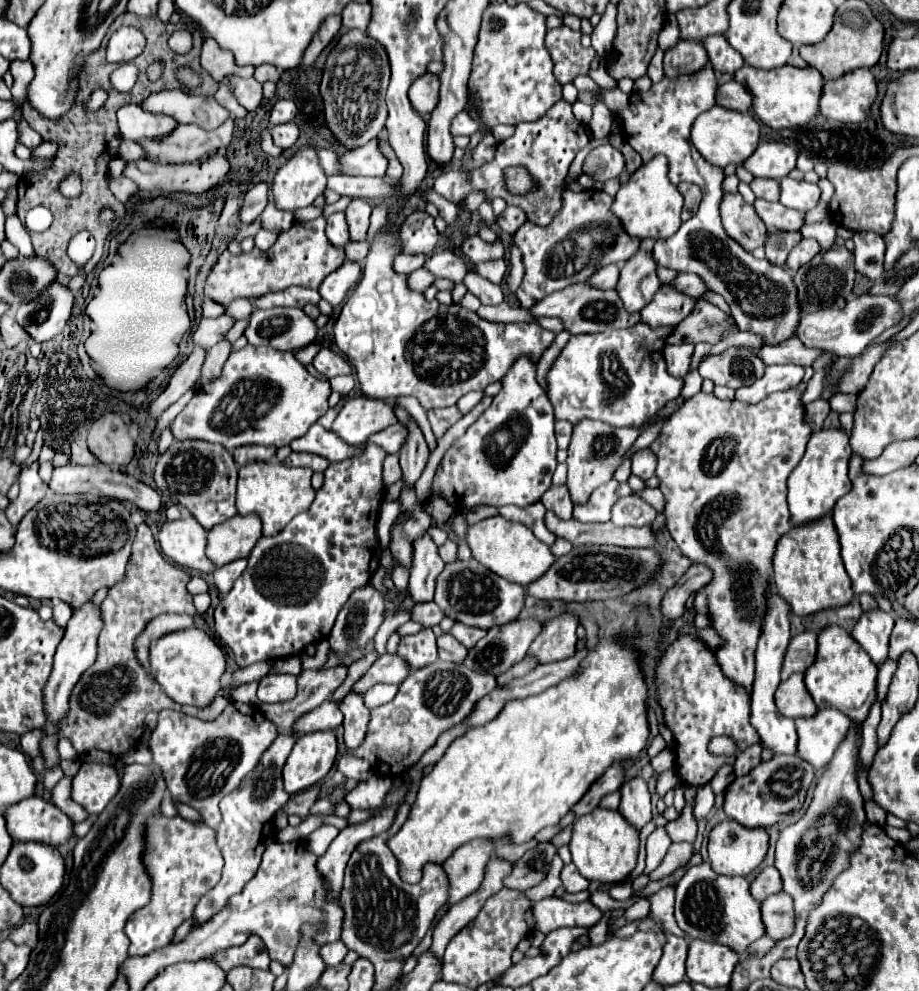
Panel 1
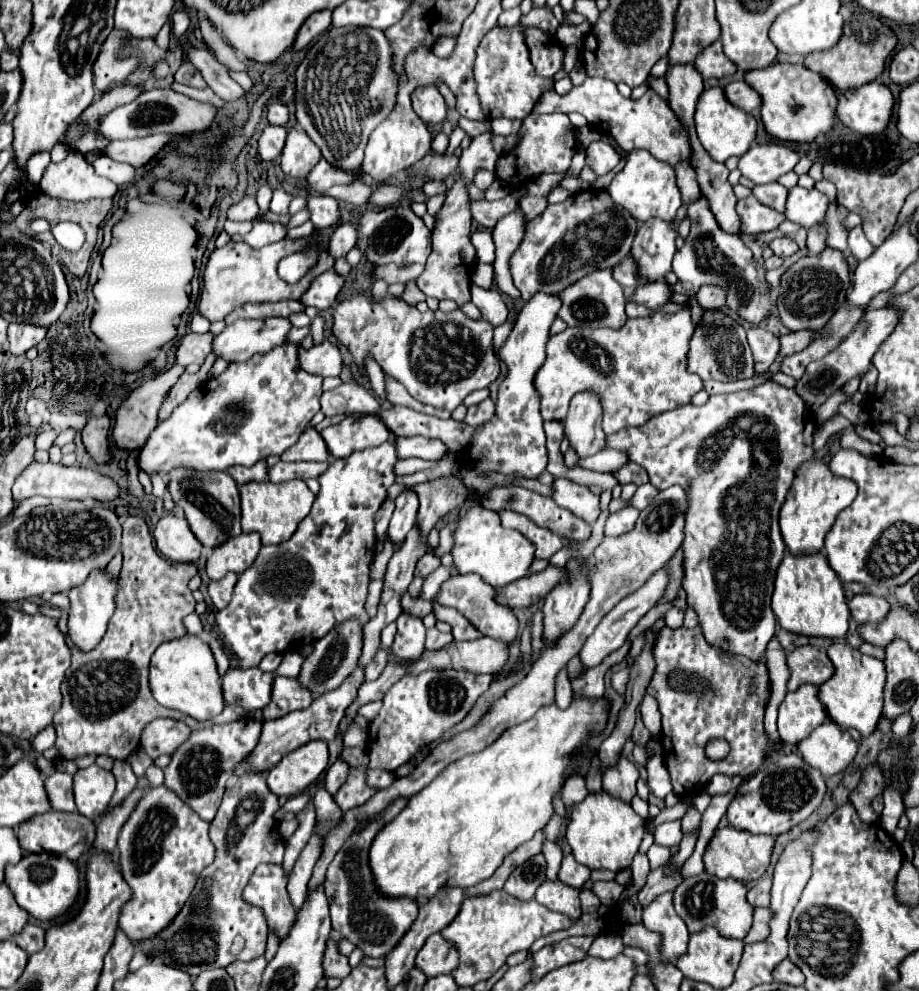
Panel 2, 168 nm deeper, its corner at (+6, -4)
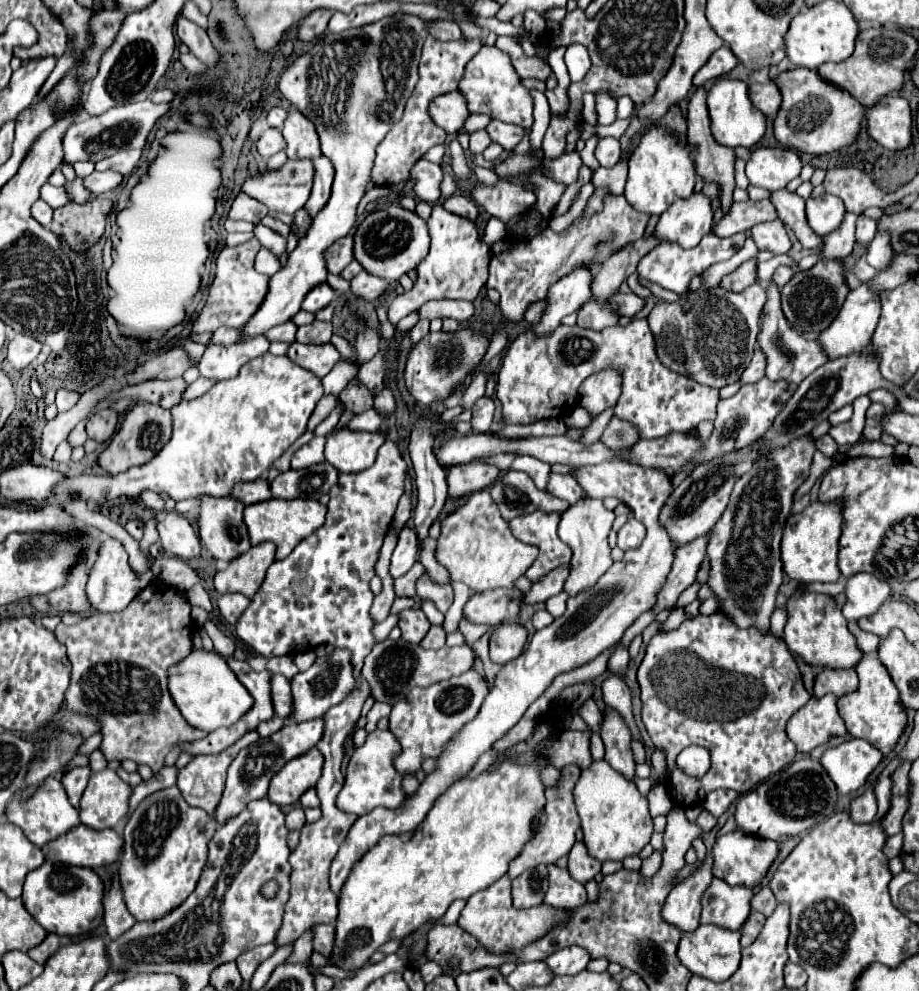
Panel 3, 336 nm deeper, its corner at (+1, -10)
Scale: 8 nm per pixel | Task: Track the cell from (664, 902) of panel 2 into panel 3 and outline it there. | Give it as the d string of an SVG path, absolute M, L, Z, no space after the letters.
M707 855L705 863L691 877L671 889L661 909L661 917L681 933L693 933L693 929L699 927L699 899L711 879L711 855Z

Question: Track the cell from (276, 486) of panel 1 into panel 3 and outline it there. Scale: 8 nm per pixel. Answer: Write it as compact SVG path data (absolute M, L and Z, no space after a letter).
M271 497L269 501L261 501L257 505L245 507L245 525L249 529L251 545L263 543L263 541L273 541L277 545L275 559L285 559L301 539L305 539L307 535L311 535L315 529L319 529L325 523L325 513L327 513L327 507L323 503L319 503L317 499L309 499L309 497L277 499L277 497Z

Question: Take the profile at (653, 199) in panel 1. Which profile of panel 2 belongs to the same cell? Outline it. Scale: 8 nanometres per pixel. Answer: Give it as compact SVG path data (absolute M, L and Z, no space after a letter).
M636 149L636 151L628 153L626 165L612 179L612 183L608 187L608 193L612 195L612 199L618 205L622 205L626 211L630 211L632 217L638 219L640 223L646 221L646 219L652 219L652 217L674 219L678 207L682 205L682 195L680 195L680 189L676 185L674 167L666 161L660 161L660 159L652 157L644 149Z

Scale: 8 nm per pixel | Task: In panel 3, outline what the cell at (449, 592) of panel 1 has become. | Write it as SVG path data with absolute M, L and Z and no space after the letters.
M505 621L499 627L493 627L489 645L491 645L491 661L505 665L521 655L527 641L527 629L515 621Z

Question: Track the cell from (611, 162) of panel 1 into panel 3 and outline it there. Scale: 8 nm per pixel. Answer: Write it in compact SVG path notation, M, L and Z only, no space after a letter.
M613 137L599 139L597 149L595 149L595 157L597 157L597 161L599 161L601 167L613 167L619 161L619 157L621 157L619 141L613 139Z

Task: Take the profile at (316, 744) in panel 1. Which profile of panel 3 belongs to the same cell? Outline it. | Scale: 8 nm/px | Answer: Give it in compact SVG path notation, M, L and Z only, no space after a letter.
M311 749L293 761L289 761L273 779L269 787L269 801L285 807L299 801L299 797L315 787L315 783L321 777L321 765L325 757L319 753L319 749Z

